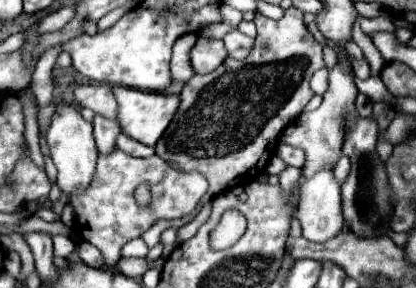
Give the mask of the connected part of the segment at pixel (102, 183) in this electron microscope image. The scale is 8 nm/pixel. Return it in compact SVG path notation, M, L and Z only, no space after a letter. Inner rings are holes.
M114 147L108 155L98 155L98 167L92 183L84 191L76 191L70 195L70 205L78 215L78 231L84 241L92 243L102 251L108 265L114 267L120 259L120 249L134 237L146 233L160 219L182 219L190 215L200 199L204 197L208 183L197 171L182 173L174 171L162 157L136 158ZM140 183L150 187L152 199L146 207L138 205L134 199L134 191Z

